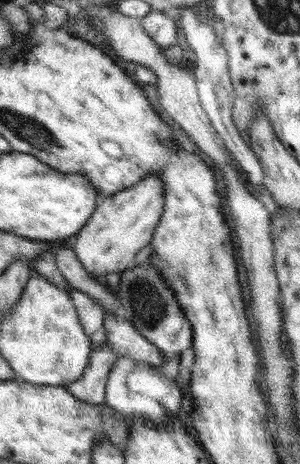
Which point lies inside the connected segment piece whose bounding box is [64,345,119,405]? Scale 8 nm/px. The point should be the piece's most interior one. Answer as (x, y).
(90, 388)

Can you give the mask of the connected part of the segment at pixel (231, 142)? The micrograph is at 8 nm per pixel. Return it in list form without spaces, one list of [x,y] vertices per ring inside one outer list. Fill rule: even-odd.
[[[188,8],[180,9],[184,38],[196,54],[194,75],[202,108],[208,115],[216,135],[222,140],[235,164],[246,177],[248,188],[255,194],[263,183],[264,174],[247,139],[241,135],[236,129],[234,121],[232,121],[232,104],[234,104],[236,93],[234,93],[234,85],[232,85],[232,79],[230,79],[230,73],[228,73],[228,53],[226,53],[224,47],[220,46],[220,41],[218,41],[210,23],[202,24],[194,16],[192,10],[188,10]]]

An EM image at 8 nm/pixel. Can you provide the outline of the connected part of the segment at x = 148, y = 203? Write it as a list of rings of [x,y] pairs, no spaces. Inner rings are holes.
[[[155,175],[120,191],[100,199],[90,219],[71,242],[81,266],[92,279],[104,281],[108,274],[124,273],[130,268],[138,251],[150,244],[162,217],[164,188]]]

